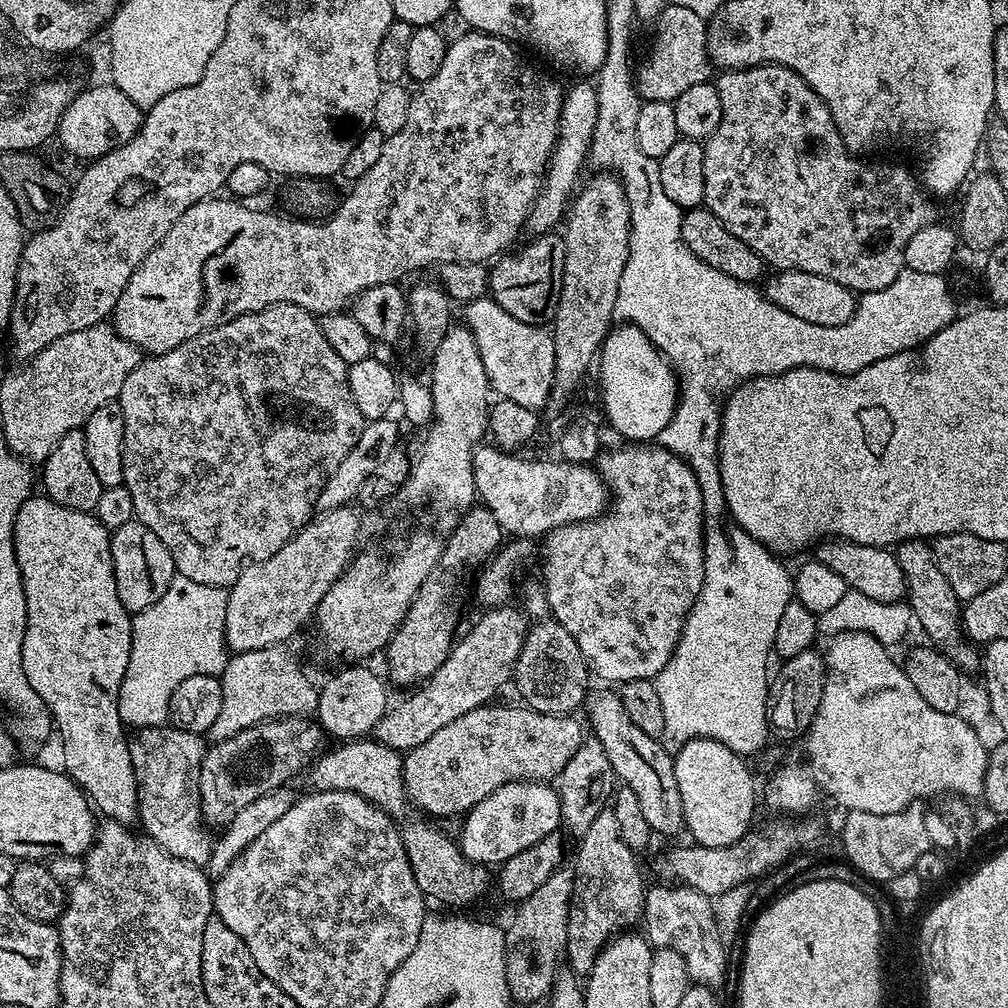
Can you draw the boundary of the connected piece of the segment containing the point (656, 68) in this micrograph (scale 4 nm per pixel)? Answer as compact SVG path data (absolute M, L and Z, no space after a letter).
M671 2L665 3L655 24L656 41L652 44L652 53L641 66L640 73L639 70L635 73L634 85L645 101L675 102L682 90L690 90L690 86L698 86L709 79L708 25L705 17L694 14L694 10L674 6Z

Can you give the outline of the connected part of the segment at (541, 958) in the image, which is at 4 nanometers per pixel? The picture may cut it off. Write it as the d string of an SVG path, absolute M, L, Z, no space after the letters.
M561 866L534 890L534 894L515 905L516 917L504 933L506 982L509 997L515 1003L517 1000L520 1004L536 1004L549 999L552 979L561 967L562 953L568 947L568 906L573 888L573 869Z

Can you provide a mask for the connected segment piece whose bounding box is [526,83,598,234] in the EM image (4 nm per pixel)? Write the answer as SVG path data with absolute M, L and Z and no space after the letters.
M591 83L576 84L567 89L562 114L560 115L560 138L554 153L554 167L542 195L528 215L527 231L532 234L548 234L556 223L566 216L566 205L573 199L576 179L580 176L580 167L589 159L592 146L592 135L598 118L598 98L596 89Z

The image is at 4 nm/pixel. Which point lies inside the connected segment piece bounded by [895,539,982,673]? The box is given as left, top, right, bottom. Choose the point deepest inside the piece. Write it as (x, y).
(932, 604)

